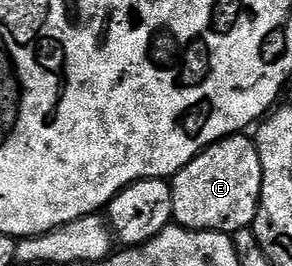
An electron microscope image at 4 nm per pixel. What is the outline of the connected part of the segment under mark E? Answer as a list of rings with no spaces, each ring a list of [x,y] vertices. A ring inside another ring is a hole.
[[[245,133],[231,134],[229,138],[221,138],[218,142],[213,142],[208,149],[201,150],[187,166],[180,168],[178,173],[173,175],[170,191],[173,221],[179,226],[189,230],[214,230],[217,234],[231,236],[238,230],[251,229],[256,220],[262,191],[260,156],[257,148],[254,147],[253,137]]]

